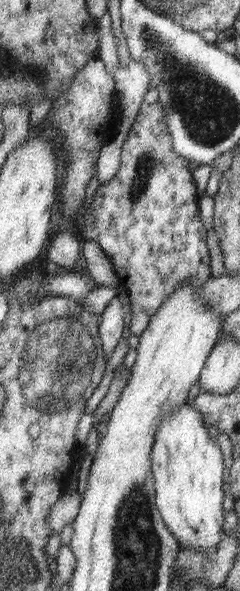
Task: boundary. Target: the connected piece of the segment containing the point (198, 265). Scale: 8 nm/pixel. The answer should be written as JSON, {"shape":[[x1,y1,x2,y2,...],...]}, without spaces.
{"shape":[[151,87,147,91,147,95,144,99,143,107,140,110,137,121,132,127,129,137,125,140,122,149,122,170,119,172,119,175,111,180,111,182,103,182,100,184,93,196,93,200,88,204,87,208,84,208,84,211,81,212,79,227,81,232,81,237,83,241,90,242,95,240,99,242,99,245,109,258,113,261,117,275,122,280,122,285,132,302,132,315,131,321,129,323,130,331,137,336,140,336,145,332,145,329,150,325,152,318,155,314,158,313,158,310,169,300,171,294,175,290,179,290,185,286,185,282,195,282,195,286,201,286,205,284,212,276,212,260,211,260,211,250,208,246,208,234,205,234,203,230,203,222,199,218,199,200,201,194,197,190,195,185,195,180,193,179,193,174,191,173,191,168,189,168,189,161,187,158,183,158,182,155,179,155,177,151,174,150,174,139,171,137,171,134,166,126,166,112,163,110,163,106,159,103,159,90,157,88]]}

